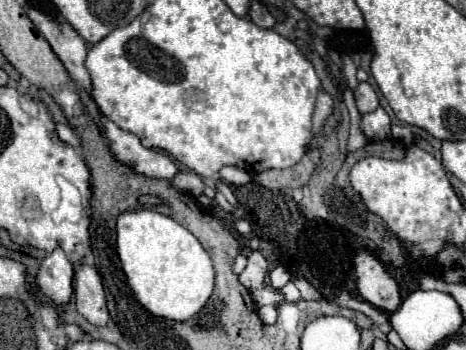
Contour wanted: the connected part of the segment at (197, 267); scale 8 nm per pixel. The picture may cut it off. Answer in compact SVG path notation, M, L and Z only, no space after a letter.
M149 208L121 212L117 218L117 254L137 300L153 316L189 320L213 292L213 264L201 242L173 218Z

